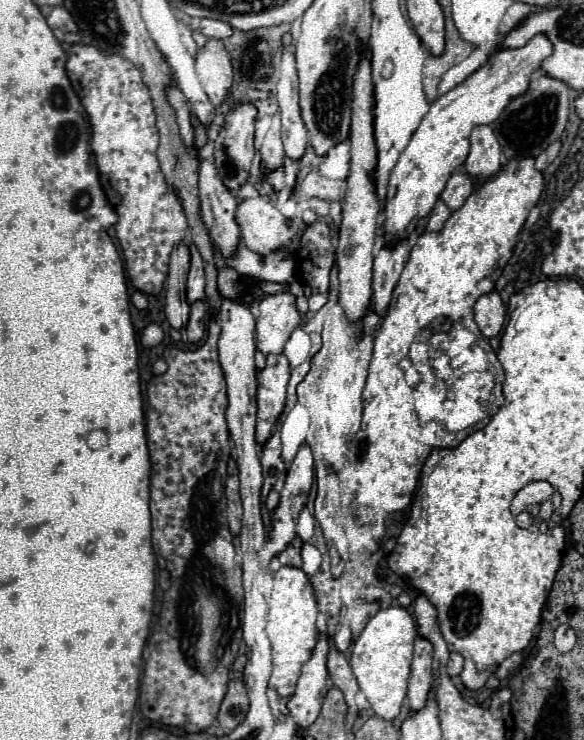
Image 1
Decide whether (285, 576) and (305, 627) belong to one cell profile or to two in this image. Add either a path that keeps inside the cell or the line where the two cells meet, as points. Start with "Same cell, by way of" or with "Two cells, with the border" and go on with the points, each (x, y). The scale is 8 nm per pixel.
Same cell, by way of (298, 579), (301, 619)

